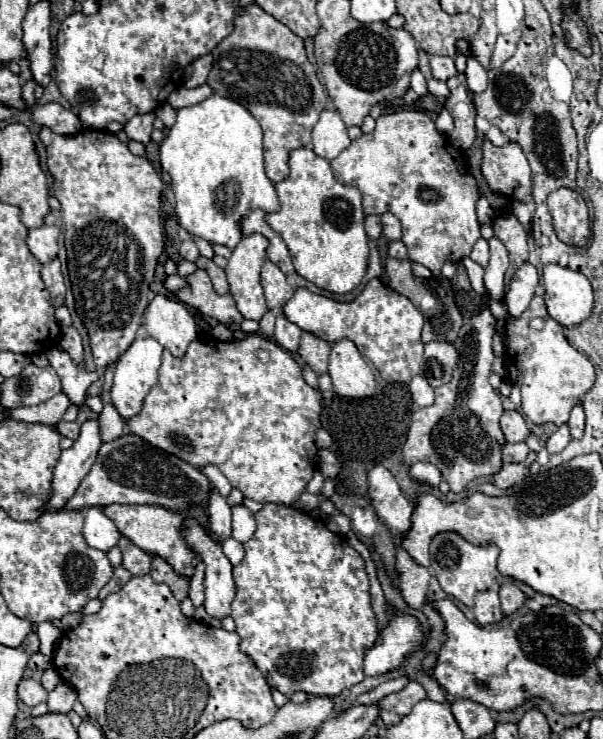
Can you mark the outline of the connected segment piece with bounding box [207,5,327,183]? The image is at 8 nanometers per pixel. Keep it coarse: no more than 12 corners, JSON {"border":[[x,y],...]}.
{"border":[[239,9],[207,83],[247,105],[289,177],[327,105],[303,39]]}

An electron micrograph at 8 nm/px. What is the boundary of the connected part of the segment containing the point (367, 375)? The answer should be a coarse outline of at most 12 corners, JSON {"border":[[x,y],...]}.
{"border":[[347,339],[333,343],[329,375],[339,397],[377,393],[373,369]]}

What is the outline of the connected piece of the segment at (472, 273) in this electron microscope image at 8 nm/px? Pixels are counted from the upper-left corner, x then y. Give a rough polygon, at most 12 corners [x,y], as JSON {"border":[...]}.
{"border":[[463,265],[467,269],[473,289],[481,295],[483,287],[483,267]]}

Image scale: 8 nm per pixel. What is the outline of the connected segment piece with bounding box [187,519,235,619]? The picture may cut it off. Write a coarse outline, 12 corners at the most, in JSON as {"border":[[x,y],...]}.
{"border":[[191,519],[187,541],[205,563],[205,611],[231,613],[231,563]]}

